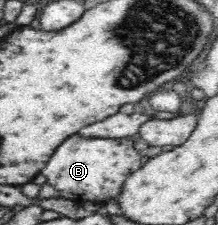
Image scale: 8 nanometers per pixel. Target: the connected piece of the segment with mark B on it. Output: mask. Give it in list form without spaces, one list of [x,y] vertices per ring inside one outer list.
[[[77,133],[56,148],[40,174],[46,176],[46,182],[57,190],[58,196],[81,204],[85,201],[101,204],[103,200],[121,194],[128,176],[142,167],[141,158],[128,137],[105,138]]]

